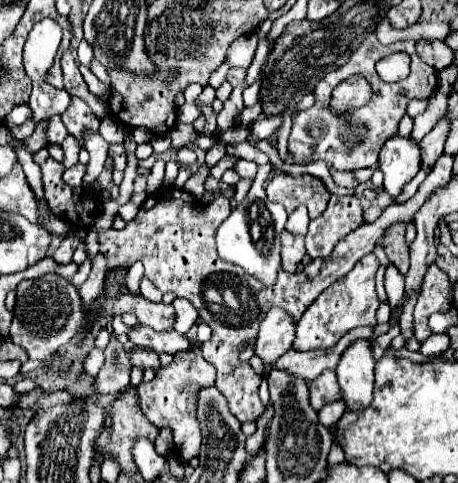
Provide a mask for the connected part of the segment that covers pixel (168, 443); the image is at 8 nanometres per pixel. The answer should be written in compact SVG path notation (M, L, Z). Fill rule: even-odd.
M161 429L159 437L157 437L157 441L155 441L155 451L157 451L159 455L169 455L171 447L173 447L173 437L171 437L171 429Z

